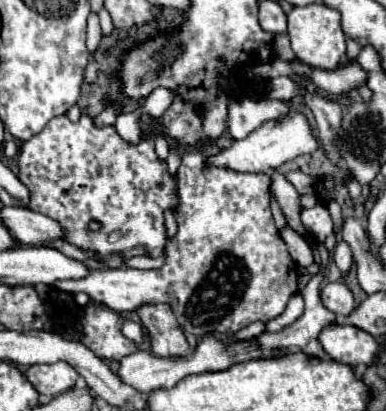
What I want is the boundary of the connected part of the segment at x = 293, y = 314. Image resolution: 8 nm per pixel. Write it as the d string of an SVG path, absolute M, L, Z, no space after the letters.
M295 293L295 295L289 299L285 311L283 311L279 317L267 321L267 331L273 331L273 333L275 333L275 331L281 331L281 329L285 329L287 325L295 323L301 315L303 315L303 297L301 297L299 293Z

